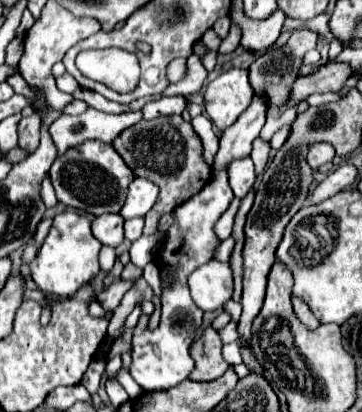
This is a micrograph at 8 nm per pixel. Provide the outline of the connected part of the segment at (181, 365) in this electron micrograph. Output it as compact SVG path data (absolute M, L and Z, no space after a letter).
M254 95L252 105L238 117L234 125L230 125L220 137L220 149L214 157L214 177L188 201L174 209L174 223L168 227L166 239L158 251L158 267L160 267L160 281L162 281L162 295L160 295L160 323L156 329L148 327L150 317L142 315L138 325L134 327L132 339L132 365L130 375L144 391L166 391L180 381L188 379L190 371L194 369L194 361L190 357L190 345L196 339L202 327L200 307L192 301L188 289L188 273L198 269L200 265L214 259L216 247L220 239L214 233L214 225L220 215L230 207L234 199L232 189L228 185L228 161L236 157L250 157L252 141L258 137L262 125L266 121L266 103L262 97Z

